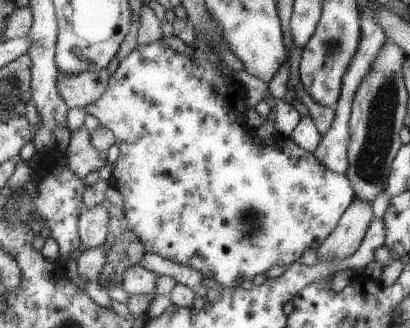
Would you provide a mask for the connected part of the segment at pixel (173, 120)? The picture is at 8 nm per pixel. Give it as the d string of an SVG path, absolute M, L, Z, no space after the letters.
M162 39L149 44L137 44L133 51L118 63L115 72L109 75L109 84L102 96L85 105L85 112L95 117L102 127L109 129L116 140L119 156L111 165L110 185L123 197L122 211L128 228L145 247L146 253L190 267L198 271L202 279L211 278L225 289L239 287L245 279L265 273L271 266L289 266L299 261L306 249L317 250L317 247L334 232L343 213L354 202L354 189L345 174L333 173L326 169L313 154L295 145L289 136L285 137L275 132L268 139L257 137L255 129L246 126L243 121L246 107L243 102L242 85L235 80L233 72L229 74L219 71L219 67L225 65L213 49L199 46L193 49L193 57L185 57L169 49Z

